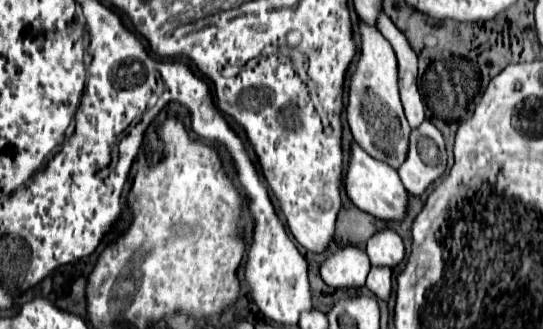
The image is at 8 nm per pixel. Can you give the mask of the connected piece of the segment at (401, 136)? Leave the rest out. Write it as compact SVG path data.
M358 19L358 29L360 29L360 45L358 45L360 55L356 69L350 77L346 119L356 143L360 143L360 147L364 147L368 155L372 155L374 159L382 159L394 169L398 169L398 165L406 159L410 125L404 117L402 103L398 97L396 57L390 43L382 37L382 33L374 25L368 25L366 21Z

